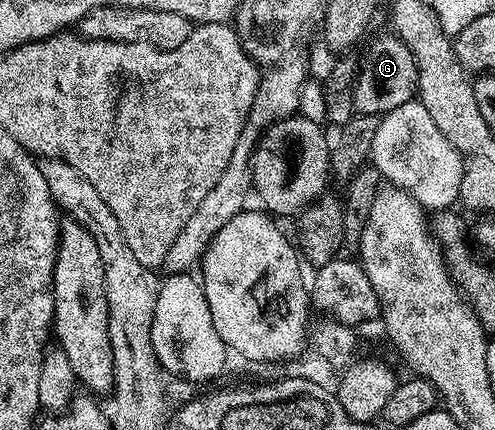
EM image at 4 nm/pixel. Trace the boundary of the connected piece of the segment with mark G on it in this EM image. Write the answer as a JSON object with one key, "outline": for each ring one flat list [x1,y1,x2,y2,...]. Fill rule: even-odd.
{"outline":[[393,34,382,36,374,40,366,48,366,53,361,53,361,64,358,70,358,80,355,82,354,111,359,116,382,116,387,112,396,110,396,106,404,106,404,102,415,99,418,95,418,67,414,61,412,50,404,41]]}

